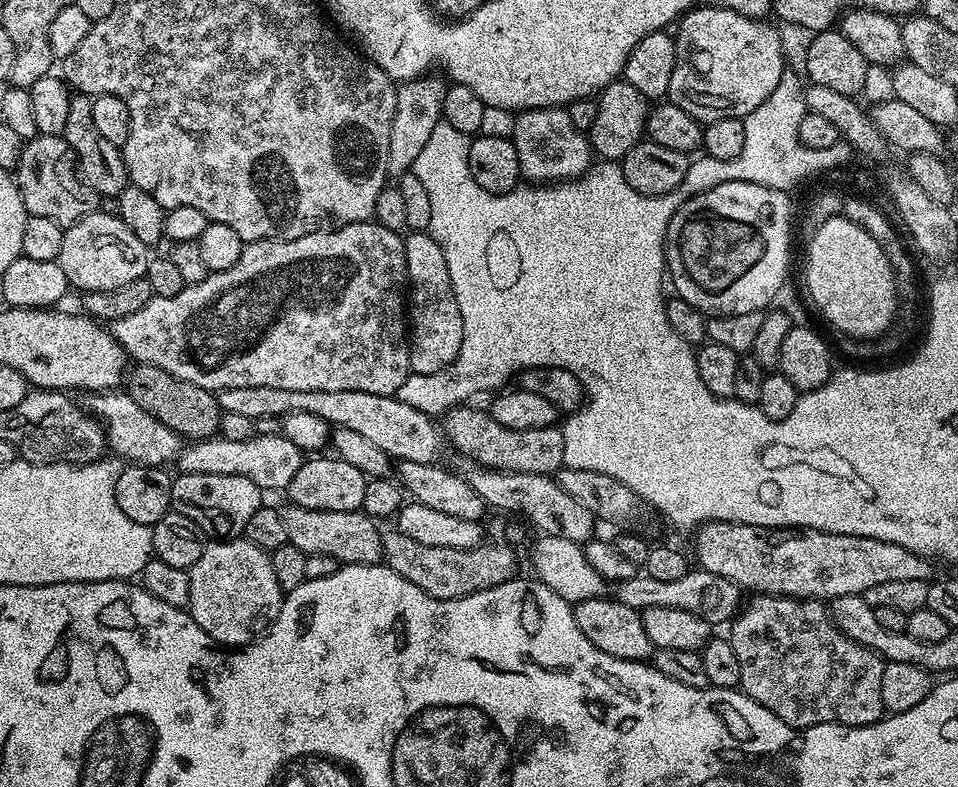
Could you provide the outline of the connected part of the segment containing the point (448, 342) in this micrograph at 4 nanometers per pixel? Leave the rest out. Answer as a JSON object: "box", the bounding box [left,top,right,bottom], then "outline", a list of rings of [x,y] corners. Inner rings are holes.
{"box":[404,232,464,375],"outline":[[[408,232],[404,236],[404,253],[406,254],[406,316],[410,321],[410,343],[408,346],[408,367],[415,375],[434,374],[458,358],[458,350],[462,346],[464,327],[462,326],[462,310],[458,310],[458,298],[450,282],[450,270],[446,270],[446,257],[442,255],[442,246],[434,242],[428,232]]]}

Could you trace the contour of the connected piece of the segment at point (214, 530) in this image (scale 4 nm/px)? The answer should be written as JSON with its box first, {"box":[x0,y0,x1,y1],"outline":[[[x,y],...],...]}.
{"box":[171,472,262,540],"outline":[[[180,472],[172,481],[171,511],[186,514],[190,522],[202,529],[205,537],[217,540],[243,537],[246,522],[254,515],[254,510],[262,506],[262,489],[250,478],[234,474],[186,474]]]}

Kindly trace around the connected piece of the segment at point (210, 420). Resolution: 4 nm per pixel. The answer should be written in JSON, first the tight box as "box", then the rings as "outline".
{"box":[126,364,220,441],"outline":[[[136,364],[133,369],[129,371],[126,380],[126,391],[151,417],[158,419],[164,426],[168,426],[189,441],[211,439],[219,433],[220,404],[212,392],[184,379],[176,379],[166,370],[156,366]]]}

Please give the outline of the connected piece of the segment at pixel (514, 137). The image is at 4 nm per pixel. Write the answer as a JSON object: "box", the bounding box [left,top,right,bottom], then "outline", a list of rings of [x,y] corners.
{"box":[510,107,594,186],"outline":[[[567,107],[531,108],[515,117],[516,125],[510,131],[510,139],[514,150],[518,150],[518,166],[520,175],[525,181],[540,186],[545,182],[563,182],[578,176],[583,176],[594,163],[594,153],[587,135],[574,126],[570,120]]]}

